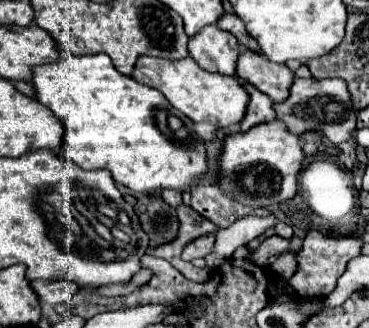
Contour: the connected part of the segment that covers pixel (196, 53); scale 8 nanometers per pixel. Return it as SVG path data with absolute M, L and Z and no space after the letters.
M209 25L189 39L189 53L201 69L233 77L241 45L227 31L221 31L217 25Z

